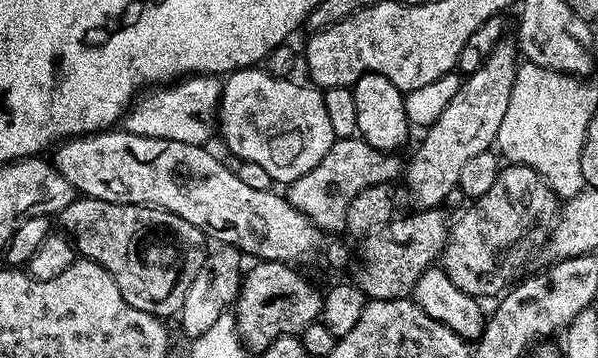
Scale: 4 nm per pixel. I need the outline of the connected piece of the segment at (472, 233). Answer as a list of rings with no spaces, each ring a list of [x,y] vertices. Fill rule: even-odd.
[[[509,164],[501,169],[488,192],[472,199],[468,205],[458,216],[457,223],[454,221],[450,225],[449,238],[445,241],[445,250],[439,262],[455,288],[463,288],[463,292],[478,300],[496,299],[522,277],[521,269],[528,264],[529,257],[536,252],[537,246],[544,247],[548,243],[549,234],[557,223],[559,199],[532,168]]]

